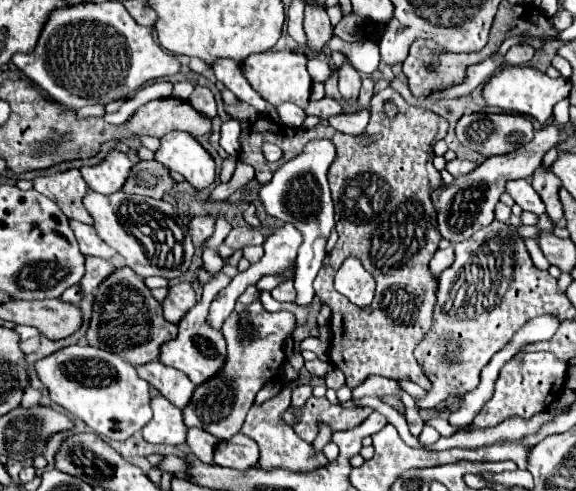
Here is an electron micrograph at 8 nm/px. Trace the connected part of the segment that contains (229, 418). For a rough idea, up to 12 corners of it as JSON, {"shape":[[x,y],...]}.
{"shape":[[246,288],[222,324],[224,370],[194,390],[186,426],[238,434],[284,362],[292,312]]}

